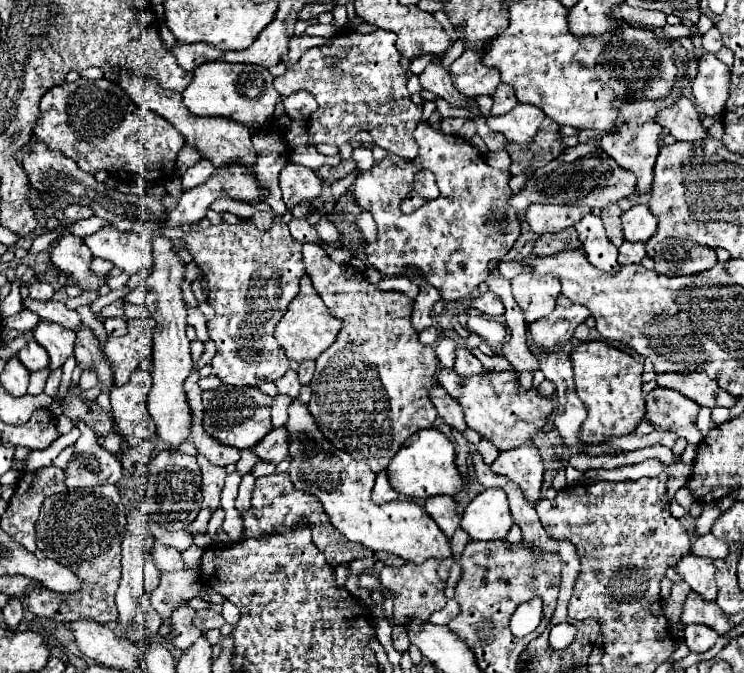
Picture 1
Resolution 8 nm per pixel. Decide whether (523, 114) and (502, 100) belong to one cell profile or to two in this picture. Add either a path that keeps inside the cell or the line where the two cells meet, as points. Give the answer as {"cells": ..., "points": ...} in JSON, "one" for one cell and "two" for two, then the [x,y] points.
{"cells":"two","points":[[491,115],[495,117],[498,117],[499,115],[506,115],[507,113],[510,113],[518,105],[518,103]]}

